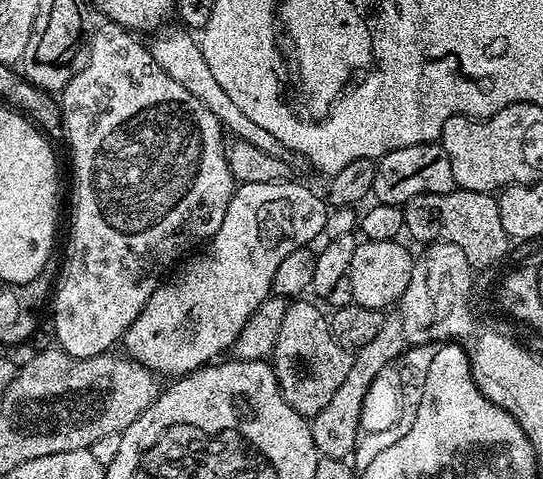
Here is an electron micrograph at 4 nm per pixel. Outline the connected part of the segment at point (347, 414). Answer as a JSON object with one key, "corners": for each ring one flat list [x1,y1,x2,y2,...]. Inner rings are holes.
{"corners":[[385,313,382,328,375,334,374,340,370,340,366,348,355,351,350,372,346,375,346,380,342,380,338,392,334,392,330,404,326,404,326,408,322,408,322,412,318,412,310,420,314,444,323,457,351,459,358,436,358,420,362,416,362,400,366,400,366,392,370,384,374,384,374,376,378,376,378,372,382,372,382,368,389,366,404,353,405,349,406,343,399,313]]}

